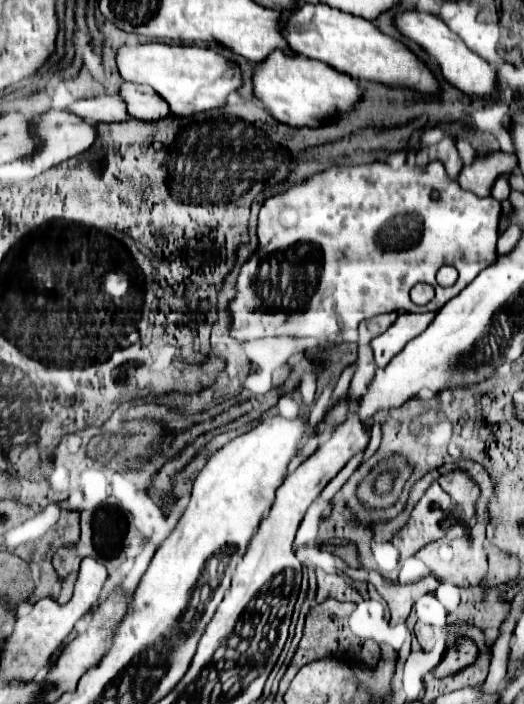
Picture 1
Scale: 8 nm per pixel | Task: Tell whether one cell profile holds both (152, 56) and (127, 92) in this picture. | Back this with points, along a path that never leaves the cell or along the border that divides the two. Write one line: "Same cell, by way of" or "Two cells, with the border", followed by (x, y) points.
Two cells, with the border (125, 82), (152, 87), (168, 103), (171, 112), (175, 116)

